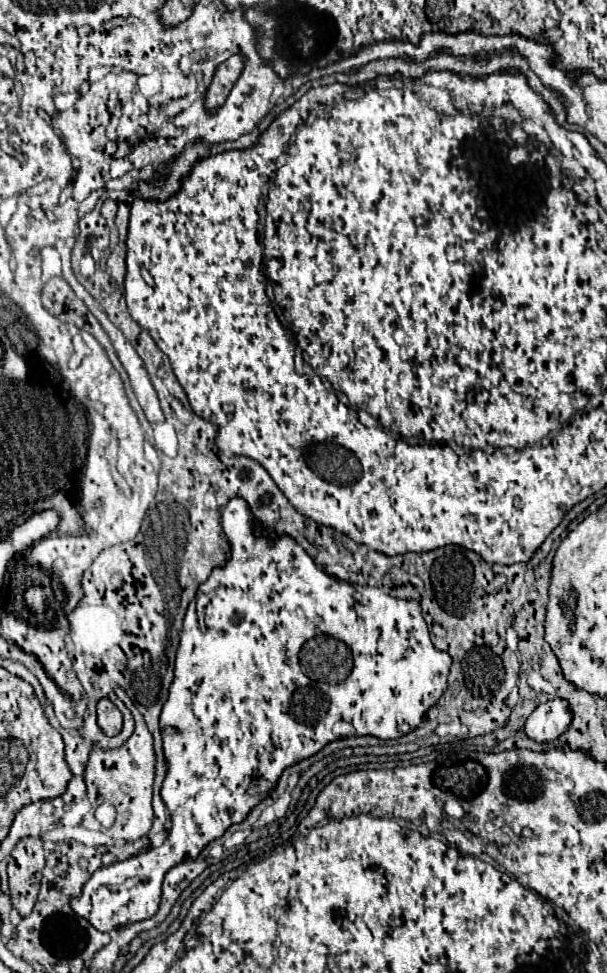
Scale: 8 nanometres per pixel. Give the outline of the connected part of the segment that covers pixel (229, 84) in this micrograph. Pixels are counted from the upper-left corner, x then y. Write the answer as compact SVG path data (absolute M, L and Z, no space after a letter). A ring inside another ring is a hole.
M233 55L217 67L215 77L213 77L213 81L207 89L207 97L205 97L205 105L211 113L225 103L229 91L233 89L235 81L239 79L241 71L243 71L243 55Z

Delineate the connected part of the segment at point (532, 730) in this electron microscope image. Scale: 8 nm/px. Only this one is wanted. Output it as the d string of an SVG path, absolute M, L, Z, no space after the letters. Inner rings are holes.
M553 699L539 705L529 715L525 723L525 733L539 743L547 743L557 739L561 733L565 733L569 723L571 723L569 703L561 699Z

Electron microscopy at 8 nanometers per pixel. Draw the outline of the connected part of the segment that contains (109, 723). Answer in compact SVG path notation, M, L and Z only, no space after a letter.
M99 699L96 711L99 727L103 729L103 733L115 737L121 731L121 727L123 727L123 715L121 715L121 711L109 699Z

